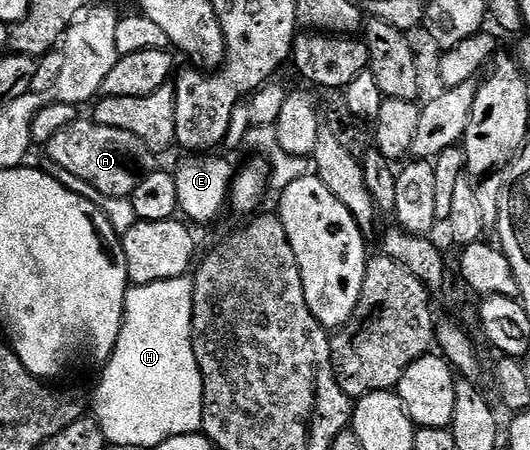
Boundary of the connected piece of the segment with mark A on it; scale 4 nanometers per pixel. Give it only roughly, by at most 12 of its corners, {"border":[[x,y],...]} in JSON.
{"border":[[79,121],[49,162],[102,199],[129,199],[152,153],[132,133]]}

